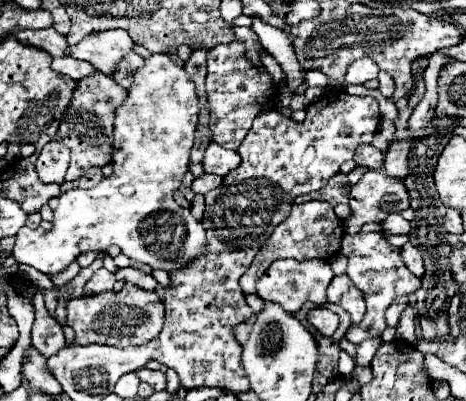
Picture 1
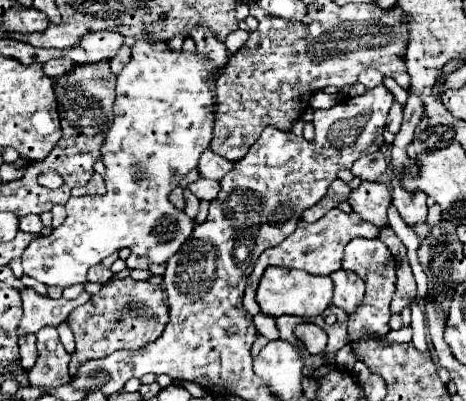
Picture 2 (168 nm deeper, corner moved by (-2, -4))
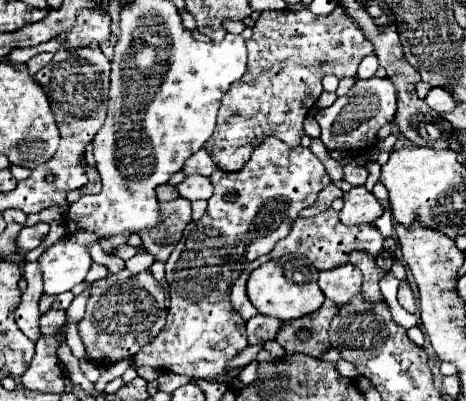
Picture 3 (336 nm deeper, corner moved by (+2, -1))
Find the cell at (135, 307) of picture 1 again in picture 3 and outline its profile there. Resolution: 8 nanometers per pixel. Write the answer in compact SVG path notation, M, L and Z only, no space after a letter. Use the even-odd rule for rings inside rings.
M123 269L117 275L95 281L91 285L85 317L77 325L81 341L87 349L87 359L93 359L101 365L111 365L135 355L143 345L157 337L165 325L165 315L167 309L163 287L151 277L149 271L133 275Z

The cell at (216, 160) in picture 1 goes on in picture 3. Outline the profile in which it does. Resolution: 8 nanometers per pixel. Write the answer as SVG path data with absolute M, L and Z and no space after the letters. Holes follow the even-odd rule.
M199 149L193 157L189 157L189 161L185 161L183 165L183 173L185 175L191 175L191 173L197 173L197 175L211 175L213 171L217 169L217 165L213 163L213 159L209 157L209 153L205 149Z

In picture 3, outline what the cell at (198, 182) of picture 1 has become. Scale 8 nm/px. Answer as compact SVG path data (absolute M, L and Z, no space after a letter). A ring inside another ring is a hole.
M189 175L189 177L185 177L183 183L177 185L177 191L181 197L185 197L189 201L197 201L197 199L209 199L213 195L213 185L211 185L209 177Z

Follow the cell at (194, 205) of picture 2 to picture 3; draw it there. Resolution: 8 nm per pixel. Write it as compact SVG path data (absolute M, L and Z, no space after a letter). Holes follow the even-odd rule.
M177 197L161 203L161 225L153 233L145 233L143 249L155 255L157 261L167 261L179 243L185 225L191 223L191 201Z

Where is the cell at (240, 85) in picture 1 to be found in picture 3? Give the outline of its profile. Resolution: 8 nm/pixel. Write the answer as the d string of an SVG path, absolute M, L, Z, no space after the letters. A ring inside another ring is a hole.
M337 5L329 15L315 15L309 9L263 11L253 25L253 37L245 41L245 45L249 51L247 71L223 95L217 115L217 127L213 131L213 137L205 143L205 149L223 171L241 169L241 165L245 165L245 161L251 157L251 151L267 135L279 137L287 145L299 145L299 139L303 135L303 119L323 91L321 79L327 73L333 73L337 79L357 77L357 65L361 63L361 59L375 51L373 43L363 35L359 23L341 5Z

